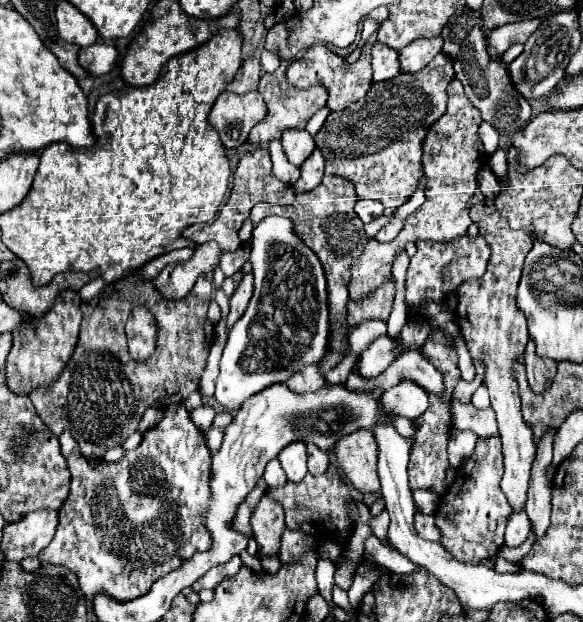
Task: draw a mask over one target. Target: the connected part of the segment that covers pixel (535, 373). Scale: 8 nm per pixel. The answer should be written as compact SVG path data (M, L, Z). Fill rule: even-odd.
M529 340L529 346L525 350L525 370L527 370L527 380L529 386L535 392L543 392L551 386L555 372L557 372L557 364L551 360L543 360L535 354L535 344Z

